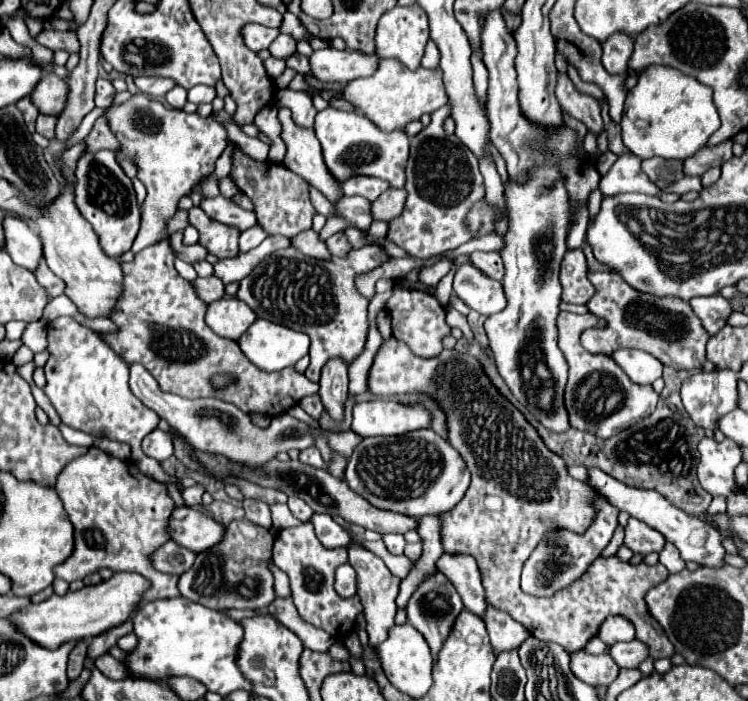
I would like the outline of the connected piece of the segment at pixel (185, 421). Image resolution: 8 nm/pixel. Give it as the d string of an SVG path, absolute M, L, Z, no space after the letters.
M140 364L130 366L130 388L144 406L154 410L162 420L166 420L170 426L174 426L174 430L178 430L182 436L186 436L186 440L198 452L204 452L210 456L224 456L230 462L248 466L250 470L256 470L256 468L264 466L266 462L274 460L278 452L288 452L292 448L304 450L306 446L314 446L314 440L310 436L308 428L304 426L304 422L300 422L288 414L274 416L268 428L258 428L256 424L252 424L252 420L248 418L246 412L242 412L238 406L224 402L220 398L186 400L176 394L162 392L158 388L158 382Z

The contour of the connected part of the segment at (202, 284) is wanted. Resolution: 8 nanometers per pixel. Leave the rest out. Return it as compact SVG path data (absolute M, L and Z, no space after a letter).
M208 276L208 278L196 278L194 280L194 286L198 290L198 296L204 300L204 302L214 302L218 298L224 298L224 282L216 276Z

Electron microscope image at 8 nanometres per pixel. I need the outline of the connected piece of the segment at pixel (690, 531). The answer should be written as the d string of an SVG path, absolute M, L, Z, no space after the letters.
M588 468L588 484L594 486L600 496L604 496L610 504L614 504L618 510L624 510L628 512L632 518L638 518L642 522L646 522L648 526L656 528L660 534L664 534L664 538L668 542L672 542L682 558L686 562L696 562L698 566L704 566L704 568L722 568L726 566L724 558L726 558L726 550L722 546L722 536L720 532L710 526L706 520L698 518L698 516L690 516L686 512L682 512L680 508L672 506L666 502L666 498L662 498L658 492L654 490L640 490L640 488L632 488L628 484L622 484L618 480L614 480L612 476L606 476L602 470L598 468Z

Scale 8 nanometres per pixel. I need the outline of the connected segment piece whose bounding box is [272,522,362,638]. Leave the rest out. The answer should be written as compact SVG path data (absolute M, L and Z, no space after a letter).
M304 522L296 528L286 528L276 534L272 560L282 572L288 574L292 602L306 622L314 624L316 628L322 628L332 638L344 638L354 628L354 620L358 612L362 612L358 596L342 598L334 590L334 572L340 564L348 560L346 548L324 548L314 534L312 522Z

